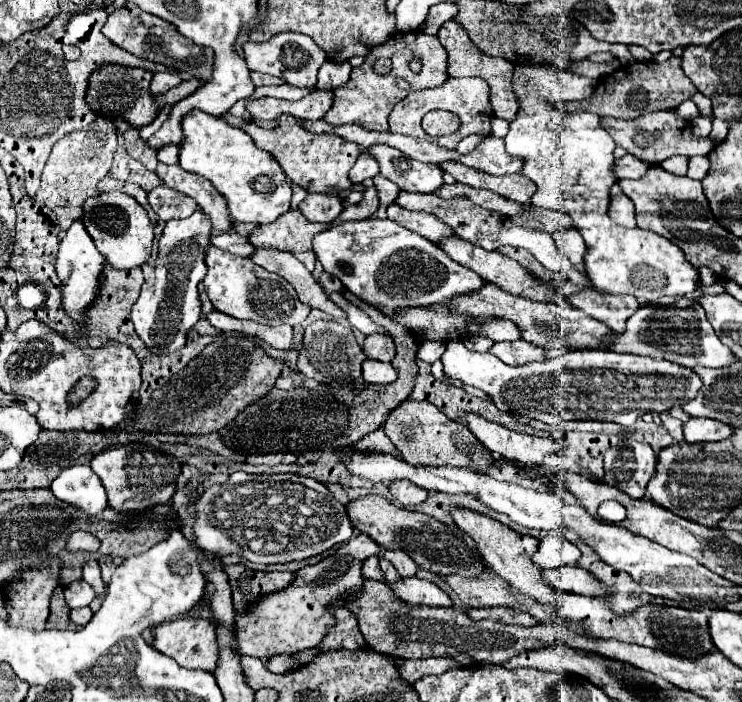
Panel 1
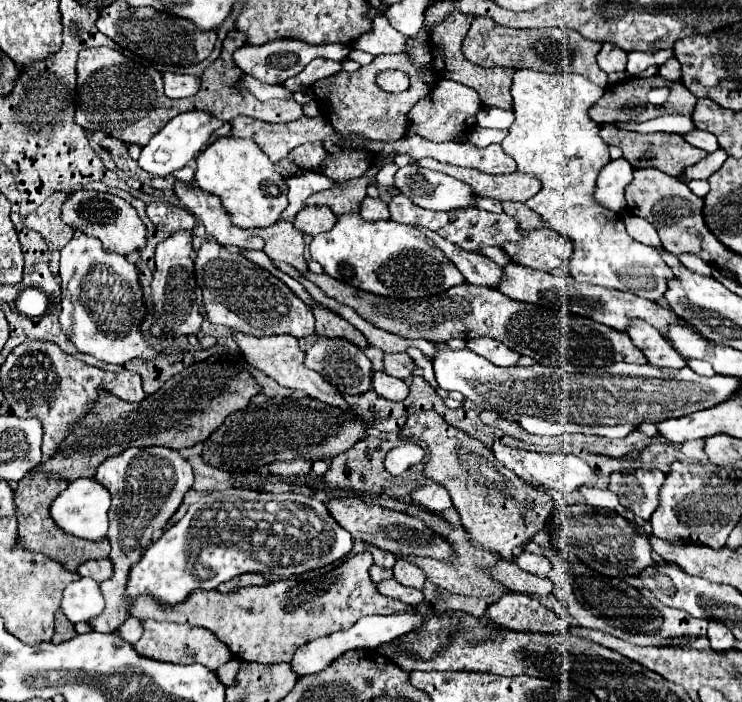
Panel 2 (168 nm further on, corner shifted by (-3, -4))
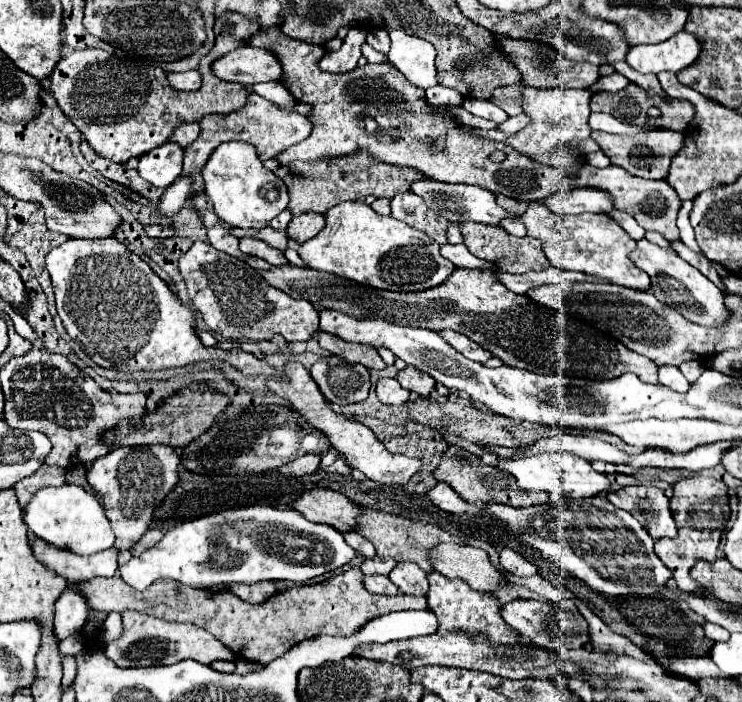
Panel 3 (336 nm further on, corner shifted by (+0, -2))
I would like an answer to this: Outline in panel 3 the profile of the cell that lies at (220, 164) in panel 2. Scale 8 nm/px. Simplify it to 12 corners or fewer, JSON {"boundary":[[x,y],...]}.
{"boundary":[[225,142],[203,172],[215,214],[265,228],[287,208],[283,180],[249,142]]}

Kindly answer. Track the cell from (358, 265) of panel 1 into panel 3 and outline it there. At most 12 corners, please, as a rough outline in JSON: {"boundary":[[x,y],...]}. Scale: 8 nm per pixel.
{"boundary":[[365,202],[325,212],[309,268],[379,290],[443,284],[425,232]]}

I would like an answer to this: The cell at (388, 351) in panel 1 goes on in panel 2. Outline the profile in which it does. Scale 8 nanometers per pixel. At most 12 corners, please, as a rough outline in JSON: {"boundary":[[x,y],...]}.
{"boundary":[[386,354],[388,376],[406,380],[414,374],[408,354]]}

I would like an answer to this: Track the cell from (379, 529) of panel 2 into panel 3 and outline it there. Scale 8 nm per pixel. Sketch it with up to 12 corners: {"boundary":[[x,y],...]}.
{"boundary":[[329,488],[305,492],[293,508],[343,534],[357,530],[351,498]]}

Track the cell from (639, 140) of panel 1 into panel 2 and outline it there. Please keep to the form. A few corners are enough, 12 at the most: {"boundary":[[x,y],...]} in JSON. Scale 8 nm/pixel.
{"boundary":[[604,124],[600,138],[634,168],[680,176],[706,152],[678,134]]}

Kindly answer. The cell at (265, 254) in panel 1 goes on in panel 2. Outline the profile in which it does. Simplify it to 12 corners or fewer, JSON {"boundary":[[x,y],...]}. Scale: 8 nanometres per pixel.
{"boundary":[[316,308],[318,336],[344,338],[362,350],[360,330],[330,310]]}

